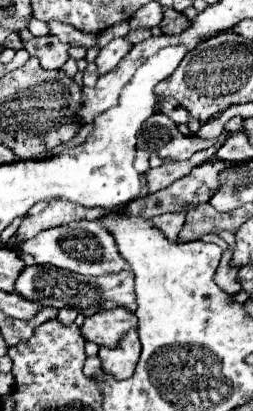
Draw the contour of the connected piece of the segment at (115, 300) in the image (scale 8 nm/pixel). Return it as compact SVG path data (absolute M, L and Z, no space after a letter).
M32 265L24 267L20 277L16 279L16 293L22 295L28 301L40 303L40 305L56 305L62 307L74 307L78 313L84 313L86 317L112 307L126 307L130 311L136 309L134 301L134 273L132 271L120 271L120 273L108 273L100 277L86 277L80 273L70 273L64 269L54 269L52 265Z

